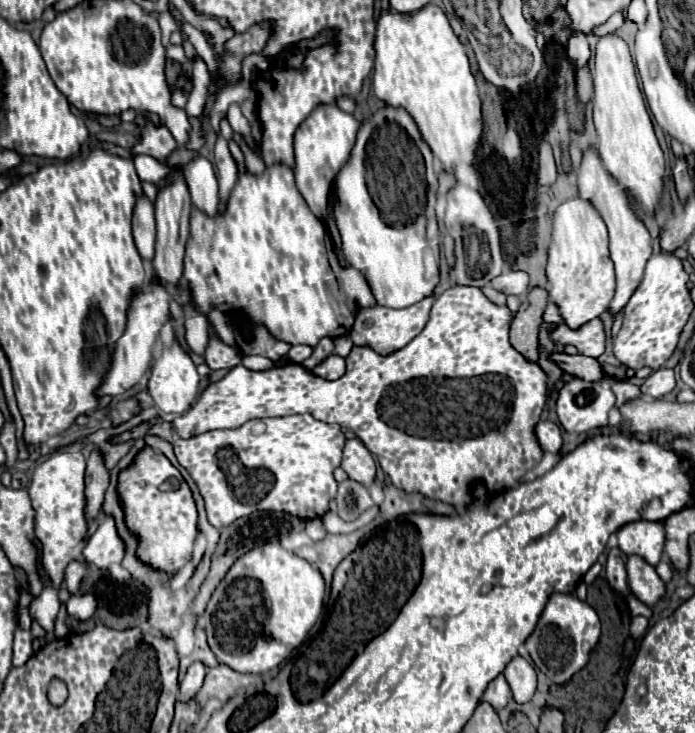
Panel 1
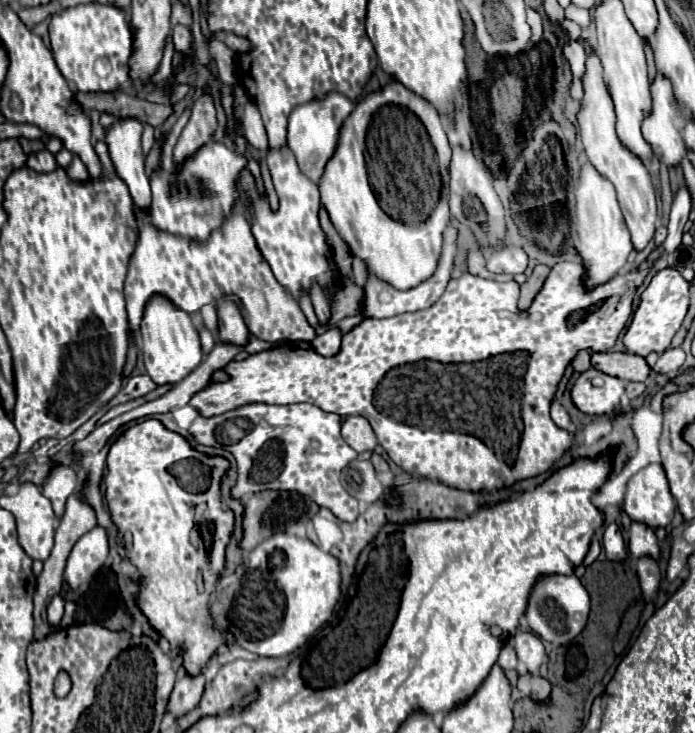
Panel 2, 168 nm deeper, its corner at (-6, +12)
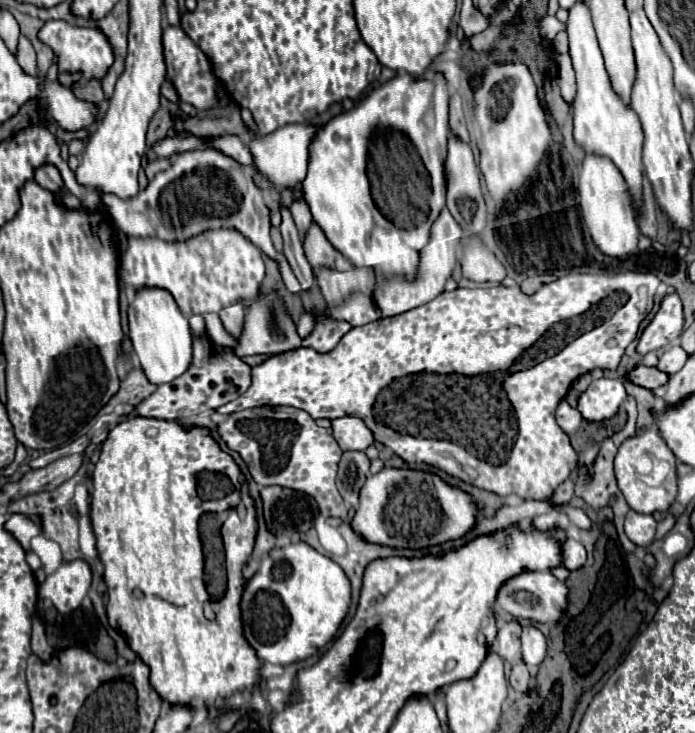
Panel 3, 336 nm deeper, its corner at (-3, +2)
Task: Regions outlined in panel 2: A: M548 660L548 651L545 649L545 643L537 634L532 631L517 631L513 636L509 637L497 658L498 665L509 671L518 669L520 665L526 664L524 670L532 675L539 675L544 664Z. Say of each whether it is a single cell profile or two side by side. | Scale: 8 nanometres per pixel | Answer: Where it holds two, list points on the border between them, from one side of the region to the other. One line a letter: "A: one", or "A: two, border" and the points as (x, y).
A: two, border (508, 639), (512, 643), (520, 664)

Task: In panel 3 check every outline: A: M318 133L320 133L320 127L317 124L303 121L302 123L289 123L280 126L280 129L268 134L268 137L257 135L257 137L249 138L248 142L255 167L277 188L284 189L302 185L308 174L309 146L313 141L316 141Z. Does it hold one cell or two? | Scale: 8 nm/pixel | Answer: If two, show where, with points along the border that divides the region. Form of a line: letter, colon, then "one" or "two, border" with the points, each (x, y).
A: one

